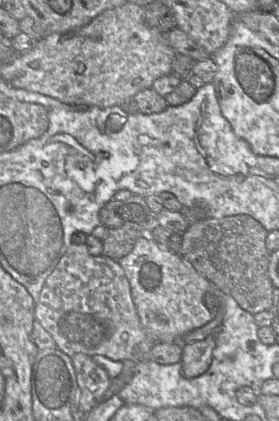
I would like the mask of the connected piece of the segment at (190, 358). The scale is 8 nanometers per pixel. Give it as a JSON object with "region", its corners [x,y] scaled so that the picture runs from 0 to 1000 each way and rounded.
{"region":[[[749,796],[731,808],[656,815],[649,850],[652,888],[667,898],[692,898],[735,886],[763,853],[774,822],[771,796]]]}

